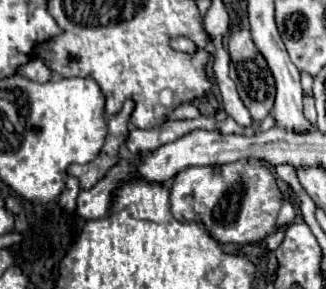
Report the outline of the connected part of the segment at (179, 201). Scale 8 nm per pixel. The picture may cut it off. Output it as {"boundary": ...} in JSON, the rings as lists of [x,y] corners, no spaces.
{"boundary":[[[238,160],[232,164],[222,164],[222,172],[216,172],[214,166],[198,166],[198,168],[188,168],[180,172],[174,178],[174,186],[170,192],[170,204],[172,204],[172,214],[176,220],[200,220],[206,224],[210,234],[220,242],[220,244],[248,244],[248,242],[260,242],[268,234],[276,230],[276,216],[282,208],[280,202],[284,202],[282,192],[274,180],[272,170],[262,162],[262,160]]]}

